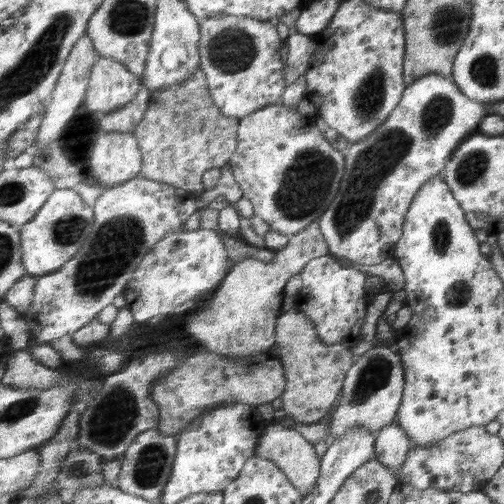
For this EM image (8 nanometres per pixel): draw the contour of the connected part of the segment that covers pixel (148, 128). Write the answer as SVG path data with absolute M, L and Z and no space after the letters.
M202 69L180 87L156 92L142 124L135 130L145 158L142 176L201 194L206 190L206 172L226 166L237 152L239 124L238 117L226 115L218 106Z

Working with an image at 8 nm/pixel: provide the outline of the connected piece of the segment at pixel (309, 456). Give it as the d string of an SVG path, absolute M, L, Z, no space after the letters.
M268 422L268 426L258 442L256 456L273 460L273 462L287 474L287 478L303 496L312 493L317 488L317 481L320 477L321 460L316 455L314 445L307 442L304 436L284 426L276 424L276 422Z

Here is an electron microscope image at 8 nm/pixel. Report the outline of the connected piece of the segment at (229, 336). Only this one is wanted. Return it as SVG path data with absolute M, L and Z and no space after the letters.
M318 221L300 233L288 236L280 231L264 235L264 247L274 252L270 262L247 258L238 262L226 280L210 298L210 304L187 319L186 333L200 340L210 351L232 359L268 352L276 344L277 319L284 302L286 282L304 269L310 261L330 254Z

